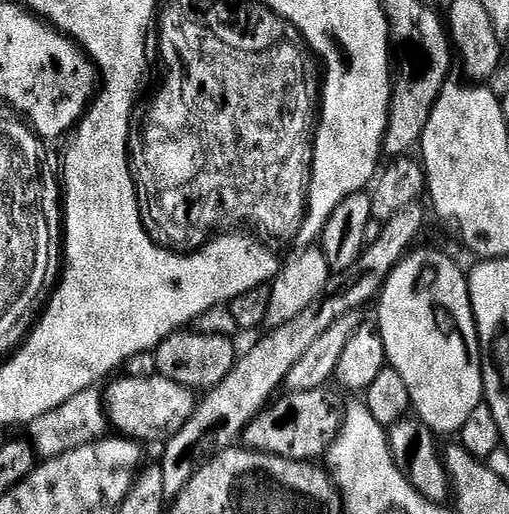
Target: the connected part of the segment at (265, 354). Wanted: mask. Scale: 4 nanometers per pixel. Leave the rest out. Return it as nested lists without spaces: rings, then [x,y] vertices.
[[[416,205],[397,213],[389,222],[383,224],[381,237],[364,250],[363,255],[349,269],[332,274],[327,287],[319,296],[318,303],[309,305],[305,313],[293,317],[280,327],[272,327],[264,339],[259,339],[247,352],[236,358],[233,369],[221,385],[212,387],[196,402],[195,412],[181,425],[179,432],[166,440],[162,448],[161,474],[165,477],[164,496],[174,497],[189,485],[196,471],[207,460],[236,446],[249,421],[260,414],[276,398],[278,387],[282,388],[287,381],[289,369],[305,357],[305,353],[329,325],[333,325],[341,317],[358,312],[367,302],[378,300],[379,292],[391,276],[395,264],[404,259],[416,246],[415,238],[423,231],[427,223],[427,215],[422,206]]]

